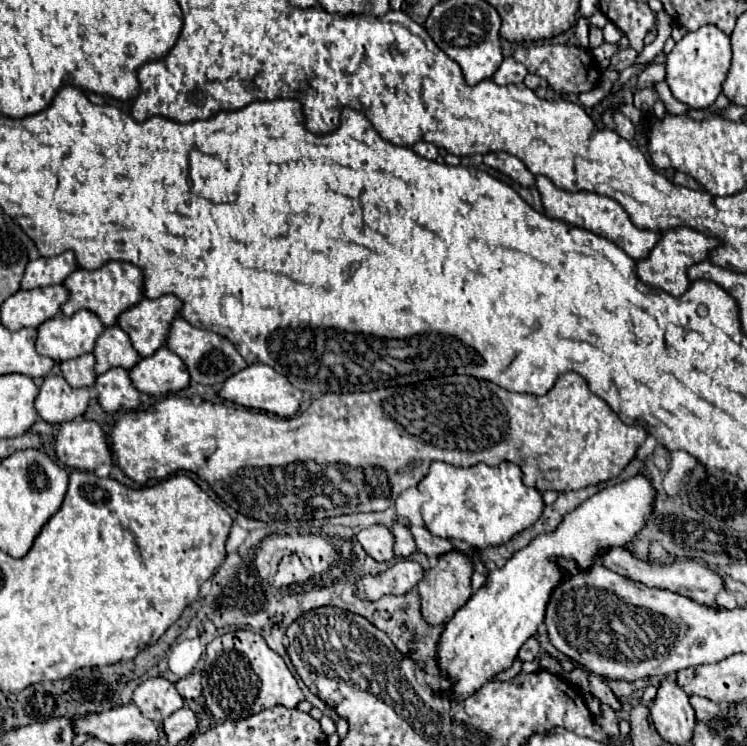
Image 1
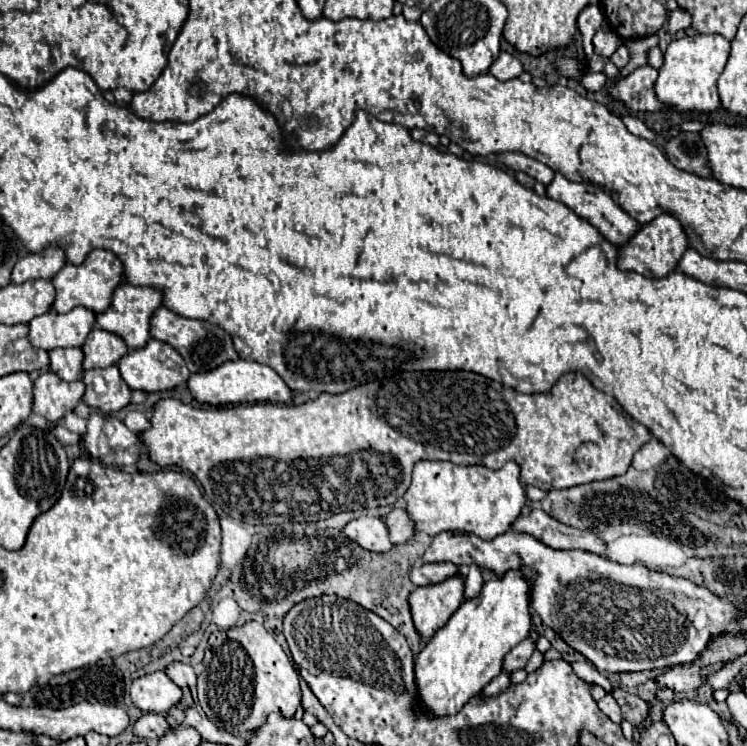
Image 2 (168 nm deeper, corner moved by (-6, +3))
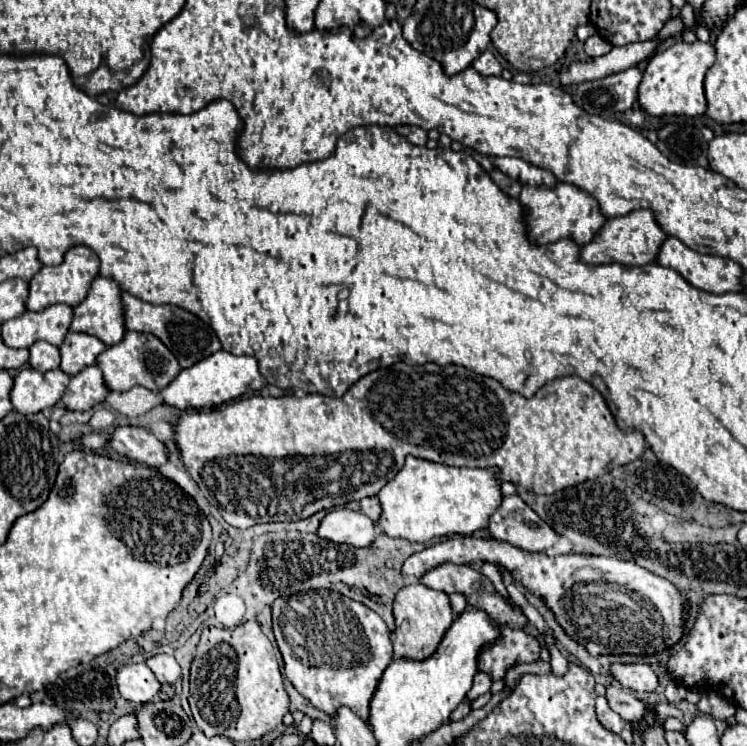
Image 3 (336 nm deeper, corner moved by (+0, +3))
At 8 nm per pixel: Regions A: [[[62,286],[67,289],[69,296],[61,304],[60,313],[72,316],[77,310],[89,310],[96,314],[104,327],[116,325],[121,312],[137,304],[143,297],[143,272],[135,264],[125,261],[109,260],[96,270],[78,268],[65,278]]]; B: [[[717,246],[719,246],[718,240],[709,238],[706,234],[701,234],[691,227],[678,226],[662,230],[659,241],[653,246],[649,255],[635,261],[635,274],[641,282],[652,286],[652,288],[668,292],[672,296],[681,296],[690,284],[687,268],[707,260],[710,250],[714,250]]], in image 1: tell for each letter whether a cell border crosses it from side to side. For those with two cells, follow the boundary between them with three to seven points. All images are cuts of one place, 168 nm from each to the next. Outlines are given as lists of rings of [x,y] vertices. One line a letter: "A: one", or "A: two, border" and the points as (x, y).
A: one
B: one

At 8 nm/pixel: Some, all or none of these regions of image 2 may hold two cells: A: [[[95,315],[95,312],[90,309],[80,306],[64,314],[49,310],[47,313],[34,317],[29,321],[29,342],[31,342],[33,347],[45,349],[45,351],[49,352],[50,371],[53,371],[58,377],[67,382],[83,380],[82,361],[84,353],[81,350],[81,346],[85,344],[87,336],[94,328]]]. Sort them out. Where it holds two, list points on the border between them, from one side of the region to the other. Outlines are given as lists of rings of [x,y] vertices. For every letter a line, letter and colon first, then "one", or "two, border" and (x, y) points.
A: two, border (80, 348), (76, 346), (58, 347), (53, 348), (49, 352)

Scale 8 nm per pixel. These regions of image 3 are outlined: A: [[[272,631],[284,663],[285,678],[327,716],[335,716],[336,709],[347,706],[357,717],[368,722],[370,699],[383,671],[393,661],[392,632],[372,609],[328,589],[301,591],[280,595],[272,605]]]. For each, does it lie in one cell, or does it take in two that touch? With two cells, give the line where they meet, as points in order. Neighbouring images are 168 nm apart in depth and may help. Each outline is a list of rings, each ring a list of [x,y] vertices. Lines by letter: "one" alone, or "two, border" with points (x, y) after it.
A: one

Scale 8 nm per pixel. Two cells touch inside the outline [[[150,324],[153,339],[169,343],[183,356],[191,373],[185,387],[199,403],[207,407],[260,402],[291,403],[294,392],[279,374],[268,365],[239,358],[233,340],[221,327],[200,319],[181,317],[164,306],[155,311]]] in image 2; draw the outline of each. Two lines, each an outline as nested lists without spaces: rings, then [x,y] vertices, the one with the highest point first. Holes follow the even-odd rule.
[[[162,306],[155,311],[150,324],[152,338],[169,343],[169,345],[177,349],[177,352],[183,356],[183,360],[185,360],[187,369],[191,374],[209,372],[217,369],[223,363],[240,359],[230,335],[221,327],[208,321],[181,317],[171,309]]]
[[[229,361],[205,373],[195,373],[189,376],[185,387],[199,403],[207,407],[227,406],[227,404],[257,404],[269,402],[289,404],[294,392],[279,377],[279,374],[268,365],[253,361]]]

